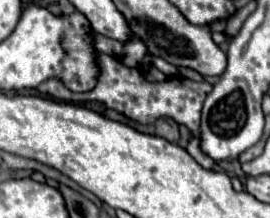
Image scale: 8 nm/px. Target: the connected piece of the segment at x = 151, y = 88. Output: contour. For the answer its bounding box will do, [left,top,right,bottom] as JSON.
[37,52,213,138]

